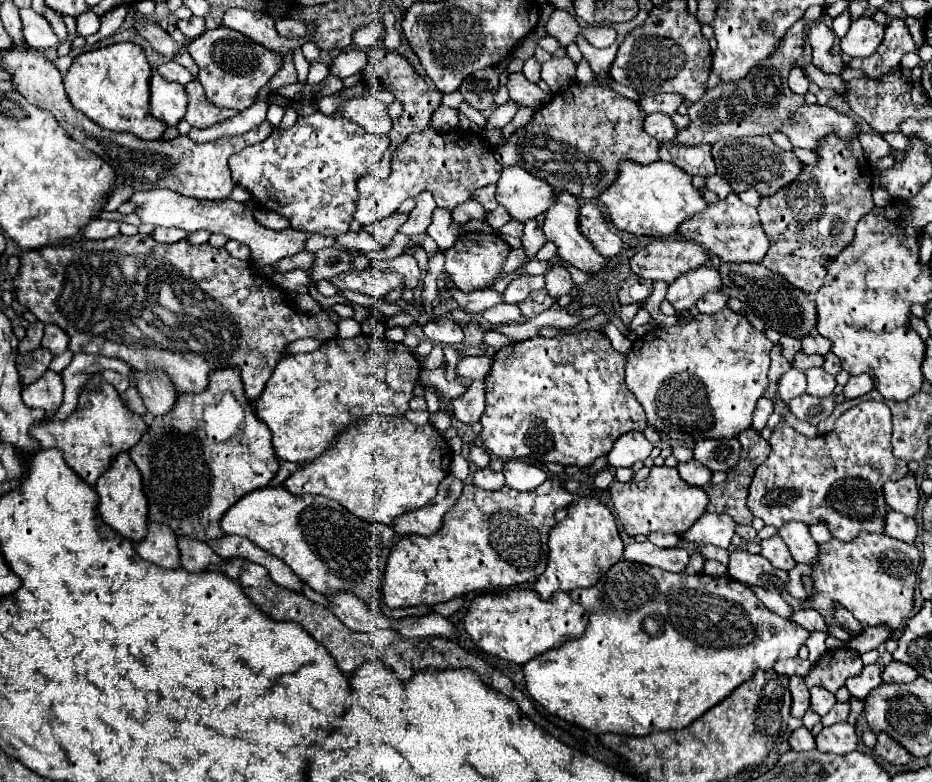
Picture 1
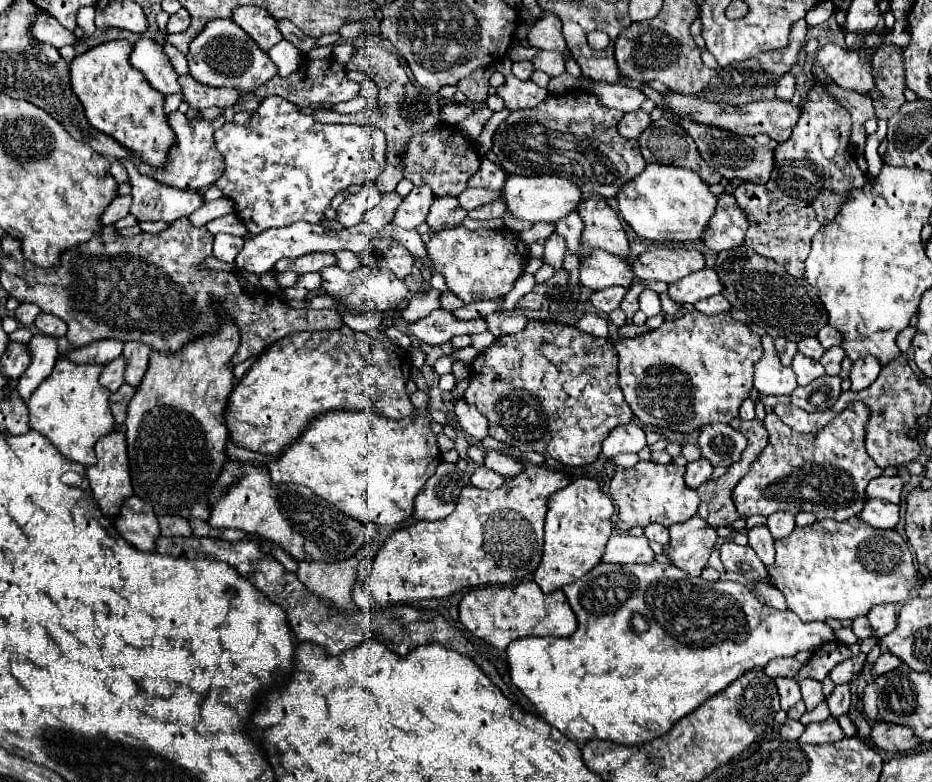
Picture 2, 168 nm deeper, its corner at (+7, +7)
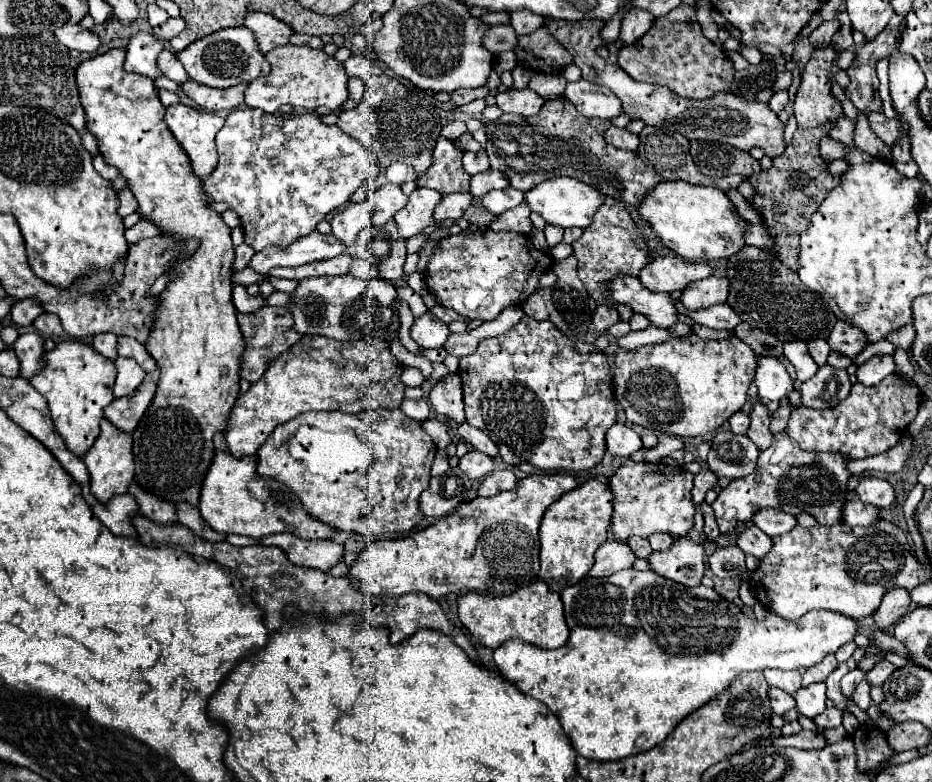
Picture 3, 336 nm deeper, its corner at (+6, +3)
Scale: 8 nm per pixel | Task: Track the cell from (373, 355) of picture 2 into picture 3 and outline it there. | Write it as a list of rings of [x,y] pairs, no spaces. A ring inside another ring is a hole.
[[[304,335],[292,349],[270,361],[264,375],[236,399],[226,427],[228,449],[234,457],[256,455],[276,425],[306,411],[398,409],[406,389],[400,379],[402,369],[384,339],[336,341],[322,335]]]

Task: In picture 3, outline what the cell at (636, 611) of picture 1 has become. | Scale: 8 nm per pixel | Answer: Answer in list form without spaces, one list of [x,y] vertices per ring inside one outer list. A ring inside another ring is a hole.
[[[626,569],[620,573],[614,573],[610,577],[584,577],[584,581],[568,587],[562,591],[562,603],[564,603],[564,613],[566,613],[566,623],[570,627],[570,639],[564,647],[558,649],[542,649],[518,639],[508,641],[506,645],[500,645],[494,651],[494,661],[498,665],[498,669],[504,671],[504,677],[518,687],[520,693],[534,697],[538,701],[542,701],[552,713],[556,711],[556,717],[564,729],[564,733],[568,735],[568,739],[572,741],[574,749],[578,755],[586,757],[586,759],[598,759],[598,761],[618,761],[642,751],[652,749],[654,745],[658,745],[660,741],[664,741],[672,729],[684,719],[688,717],[692,711],[696,711],[698,707],[702,707],[704,703],[708,703],[710,699],[714,699],[718,693],[722,693],[740,673],[744,671],[764,671],[764,669],[800,669],[800,667],[812,667],[814,663],[818,663],[824,655],[828,653],[836,653],[844,643],[852,641],[856,635],[856,623],[848,621],[848,617],[840,617],[840,613],[832,613],[832,611],[810,611],[806,613],[798,623],[786,621],[784,617],[776,615],[776,613],[768,613],[762,621],[758,621],[756,617],[744,615],[742,609],[738,609],[734,603],[726,601],[724,597],[720,597],[712,587],[686,587],[680,585],[676,581],[670,581],[662,575],[658,575],[656,571],[636,571],[636,569]]]

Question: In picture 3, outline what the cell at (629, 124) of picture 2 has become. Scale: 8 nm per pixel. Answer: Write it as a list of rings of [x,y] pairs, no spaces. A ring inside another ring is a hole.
[[[610,127],[604,133],[604,139],[608,143],[612,143],[618,149],[628,149],[628,151],[636,151],[640,145],[640,137],[628,129],[620,129],[620,127]]]

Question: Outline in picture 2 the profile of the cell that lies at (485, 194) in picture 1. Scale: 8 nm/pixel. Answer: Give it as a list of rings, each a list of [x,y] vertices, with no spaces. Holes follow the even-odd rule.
[[[489,159],[481,161],[477,173],[469,177],[469,187],[485,187],[485,189],[501,189],[505,183],[505,171],[499,163],[491,163]]]

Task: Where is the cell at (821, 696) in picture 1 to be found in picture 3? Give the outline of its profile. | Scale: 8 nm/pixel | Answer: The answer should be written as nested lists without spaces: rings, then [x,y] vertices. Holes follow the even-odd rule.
[[[812,683],[808,687],[802,687],[794,693],[796,699],[796,709],[800,711],[800,715],[806,715],[810,719],[814,719],[816,715],[820,715],[826,709],[826,685],[824,683]]]

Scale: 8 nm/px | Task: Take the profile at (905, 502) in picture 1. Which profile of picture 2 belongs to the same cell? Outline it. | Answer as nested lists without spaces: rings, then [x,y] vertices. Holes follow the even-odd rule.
[[[877,477],[871,479],[867,485],[867,497],[877,497],[877,499],[885,499],[889,503],[899,503],[901,497],[901,487],[903,487],[903,479],[901,477]]]

